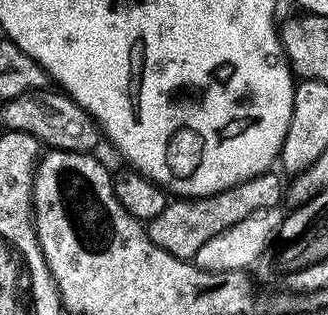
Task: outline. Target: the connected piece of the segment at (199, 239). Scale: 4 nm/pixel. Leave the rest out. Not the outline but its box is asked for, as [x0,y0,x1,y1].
[148,171,284,261]

